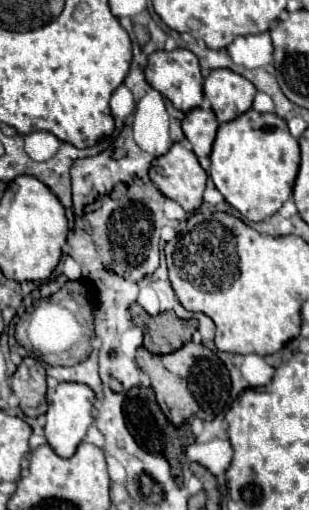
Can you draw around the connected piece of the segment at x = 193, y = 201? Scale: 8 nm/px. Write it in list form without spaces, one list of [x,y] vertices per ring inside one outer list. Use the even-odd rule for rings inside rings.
[[[176,142],[168,154],[156,158],[150,178],[164,196],[176,200],[186,212],[200,208],[208,174],[192,150]]]

